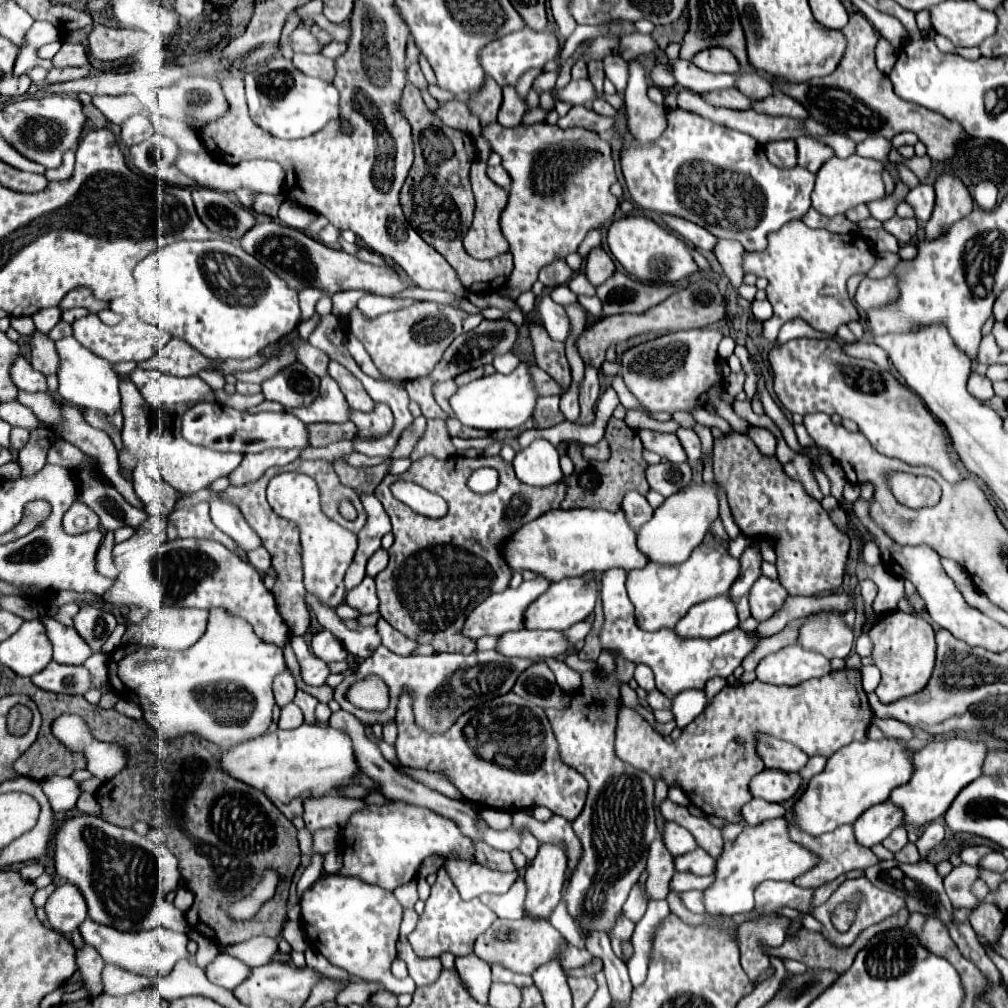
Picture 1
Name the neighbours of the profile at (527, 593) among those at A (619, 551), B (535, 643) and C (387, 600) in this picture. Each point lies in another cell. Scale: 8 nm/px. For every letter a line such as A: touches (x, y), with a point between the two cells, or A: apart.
A: touches (545, 577)
B: touches (511, 630)
C: touches (474, 609)

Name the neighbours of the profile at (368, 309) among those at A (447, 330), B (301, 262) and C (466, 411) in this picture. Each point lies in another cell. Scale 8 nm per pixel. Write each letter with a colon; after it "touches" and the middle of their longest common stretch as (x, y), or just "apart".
A: touches (385, 312)
B: touches (380, 295)
C: apart

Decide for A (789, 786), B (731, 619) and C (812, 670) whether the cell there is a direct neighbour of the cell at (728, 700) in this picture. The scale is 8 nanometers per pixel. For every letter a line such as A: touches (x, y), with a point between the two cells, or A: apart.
A: touches (751, 780)
B: apart
C: touches (792, 685)

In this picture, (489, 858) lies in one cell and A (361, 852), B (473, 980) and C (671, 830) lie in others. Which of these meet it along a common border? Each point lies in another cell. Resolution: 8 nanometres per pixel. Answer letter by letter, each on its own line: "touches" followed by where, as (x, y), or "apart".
A: touches (472, 849)
B: apart
C: apart

